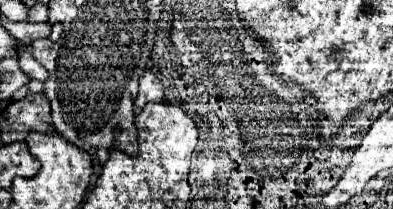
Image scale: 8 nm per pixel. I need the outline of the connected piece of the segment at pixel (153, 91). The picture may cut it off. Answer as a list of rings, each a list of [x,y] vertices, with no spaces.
[[[147,70],[145,76],[139,80],[139,96],[135,100],[135,108],[141,110],[147,102],[161,102],[163,100],[163,86],[157,76]]]

